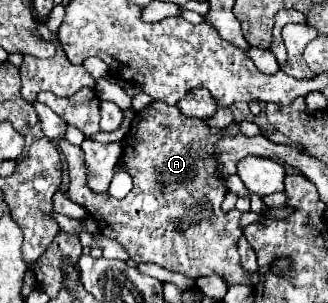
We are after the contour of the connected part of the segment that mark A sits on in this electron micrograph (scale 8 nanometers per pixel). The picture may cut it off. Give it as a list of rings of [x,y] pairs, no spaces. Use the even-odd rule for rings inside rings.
[[[152,101],[148,107],[144,107],[142,111],[136,113],[130,131],[126,133],[126,137],[122,139],[122,159],[118,169],[126,171],[132,181],[134,181],[134,189],[124,197],[124,199],[115,199],[105,193],[94,193],[88,187],[88,169],[84,165],[84,153],[80,147],[70,145],[64,139],[66,133],[66,123],[62,123],[62,119],[58,119],[56,115],[52,115],[52,111],[44,105],[44,103],[34,103],[36,115],[40,119],[42,131],[44,135],[62,135],[58,141],[58,147],[62,151],[62,155],[66,157],[68,163],[68,171],[70,171],[70,185],[68,185],[68,195],[74,203],[80,203],[96,221],[98,231],[106,237],[116,239],[126,253],[130,255],[130,259],[134,259],[136,263],[156,263],[164,269],[182,273],[190,279],[198,279],[198,277],[208,277],[208,275],[220,275],[226,285],[248,285],[248,287],[256,287],[260,283],[260,275],[248,275],[242,267],[240,255],[236,251],[236,243],[238,237],[242,235],[240,229],[240,217],[242,213],[238,209],[232,211],[222,211],[222,201],[228,193],[226,187],[226,179],[218,173],[218,159],[216,159],[216,141],[220,141],[222,137],[236,137],[240,133],[240,123],[230,123],[224,131],[216,131],[212,127],[208,127],[206,119],[198,119],[198,117],[186,117],[176,105],[166,105],[160,101]]]

